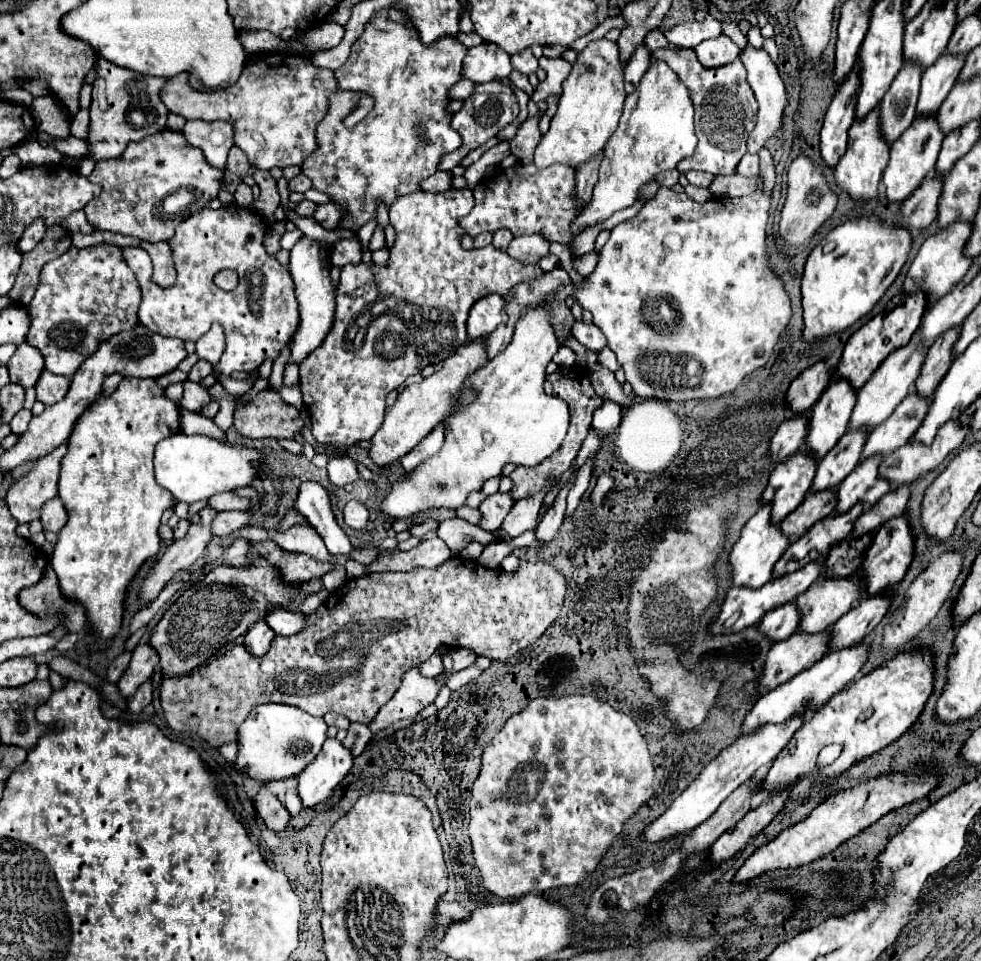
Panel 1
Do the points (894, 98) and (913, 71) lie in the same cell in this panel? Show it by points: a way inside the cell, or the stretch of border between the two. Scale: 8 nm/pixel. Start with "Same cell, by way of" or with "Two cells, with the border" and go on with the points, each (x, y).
Same cell, by way of (905, 78)

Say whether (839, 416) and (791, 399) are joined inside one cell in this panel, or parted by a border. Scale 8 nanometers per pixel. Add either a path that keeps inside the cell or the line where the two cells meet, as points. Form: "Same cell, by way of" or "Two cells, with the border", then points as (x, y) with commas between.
Two cells, with the border (807, 414), (815, 406), (815, 403), (818, 401), (818, 398), (821, 397), (823, 391), (830, 385), (831, 379), (833, 378)

